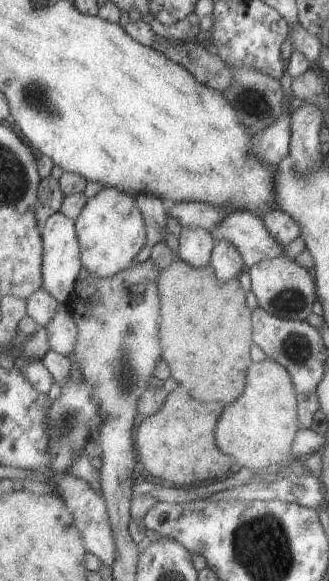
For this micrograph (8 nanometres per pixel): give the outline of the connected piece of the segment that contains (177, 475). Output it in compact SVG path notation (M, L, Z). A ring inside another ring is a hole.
M183 385L177 387L157 415L140 418L135 430L138 461L150 475L175 486L189 488L193 482L216 481L233 465L233 459L223 455L213 443L213 427L221 409L221 403L193 401Z

